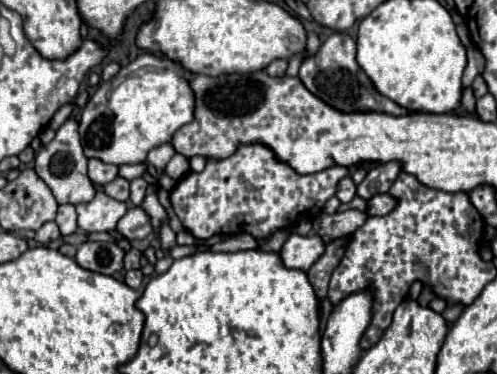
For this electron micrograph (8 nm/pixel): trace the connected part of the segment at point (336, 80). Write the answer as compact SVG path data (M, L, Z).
M333 33L315 53L315 57L309 57L299 71L299 79L303 81L303 85L321 101L325 101L327 105L331 105L337 111L343 113L365 113L365 111L377 111L377 113L389 113L389 115L409 115L413 111L397 105L395 101L391 101L389 97L381 97L371 79L363 73L363 69L357 65L355 61L355 41L345 35L345 33Z

